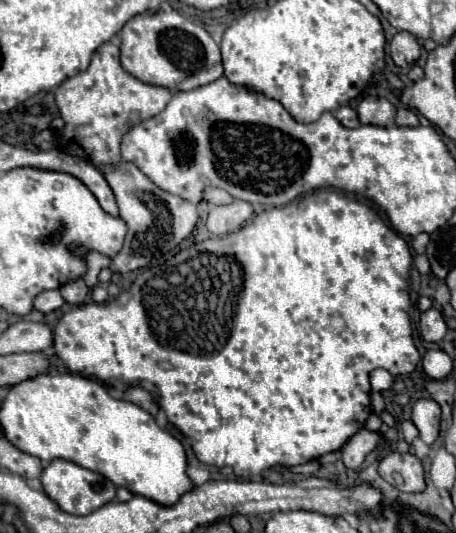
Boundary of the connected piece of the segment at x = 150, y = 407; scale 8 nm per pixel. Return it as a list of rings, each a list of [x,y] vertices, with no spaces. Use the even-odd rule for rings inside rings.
[[[129,387],[129,389],[123,393],[123,399],[139,405],[141,409],[149,411],[151,415],[157,415],[157,411],[159,411],[159,405],[157,405],[155,399],[151,397],[151,393],[145,391],[145,389],[141,389],[141,387]]]

